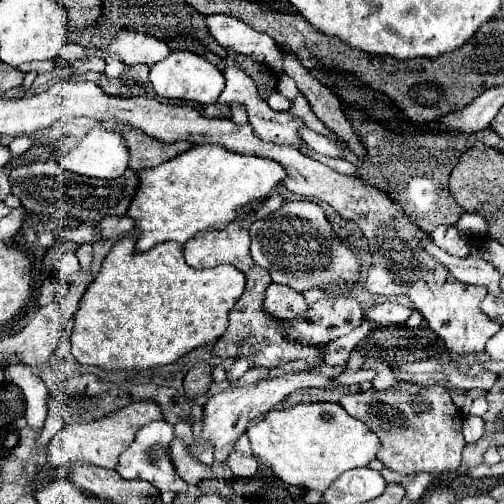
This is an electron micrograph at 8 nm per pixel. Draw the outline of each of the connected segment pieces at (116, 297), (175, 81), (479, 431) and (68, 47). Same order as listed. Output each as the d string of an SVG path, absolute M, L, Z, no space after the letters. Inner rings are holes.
M131 234L113 244L103 260L101 272L79 300L71 344L73 356L83 366L97 366L103 370L145 370L171 364L185 352L219 338L229 324L229 310L243 294L245 276L229 264L195 270L185 262L183 248L175 242L163 242L149 252L137 252L135 242L137 234Z
M173 50L163 62L157 62L151 66L149 78L157 96L191 100L199 104L215 104L221 90L225 88L225 78L219 72L219 68L209 60L205 60L203 56L189 50Z
M467 414L463 418L463 436L467 444L475 444L479 438L483 438L484 422L482 418Z
M67 42L63 46L63 50L59 52L58 58L66 64L72 64L73 60L87 60L83 46L77 46L77 44L71 44L71 42Z

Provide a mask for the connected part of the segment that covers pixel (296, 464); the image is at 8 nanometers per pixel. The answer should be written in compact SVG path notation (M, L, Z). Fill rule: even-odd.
M297 404L287 410L271 410L247 430L253 454L273 468L287 484L325 492L343 472L365 468L377 460L379 438L363 422L349 416L341 404Z

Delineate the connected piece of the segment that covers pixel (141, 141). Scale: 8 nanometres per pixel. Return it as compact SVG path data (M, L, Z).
M121 126L121 130L125 132L127 144L129 144L129 154L131 154L129 168L133 168L133 170L159 166L159 164L167 162L169 158L173 158L193 146L189 140L177 140L173 144L167 144L163 140L147 136L145 132L141 132L135 126Z

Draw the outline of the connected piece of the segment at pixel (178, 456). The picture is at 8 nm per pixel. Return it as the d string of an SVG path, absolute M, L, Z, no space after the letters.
M175 438L171 444L171 456L173 464L177 468L177 474L187 482L187 484L199 484L203 480L215 478L215 472L211 466L201 464L187 452L187 444L181 438Z

